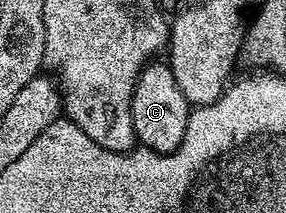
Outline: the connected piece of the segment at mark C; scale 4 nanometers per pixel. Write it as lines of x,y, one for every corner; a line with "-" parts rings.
152,60
144,66
135,85
131,97
131,115
133,116
133,132
139,146
148,146
158,154
172,154
185,140
185,128
192,112
181,88
177,88
177,80
173,80
173,72
166,61

